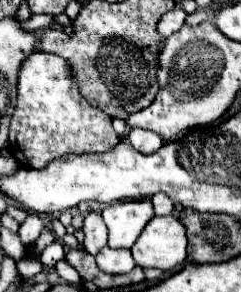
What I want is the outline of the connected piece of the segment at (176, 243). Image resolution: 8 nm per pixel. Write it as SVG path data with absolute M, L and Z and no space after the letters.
M173 215L153 217L131 247L131 253L139 267L169 271L187 257L185 227Z

